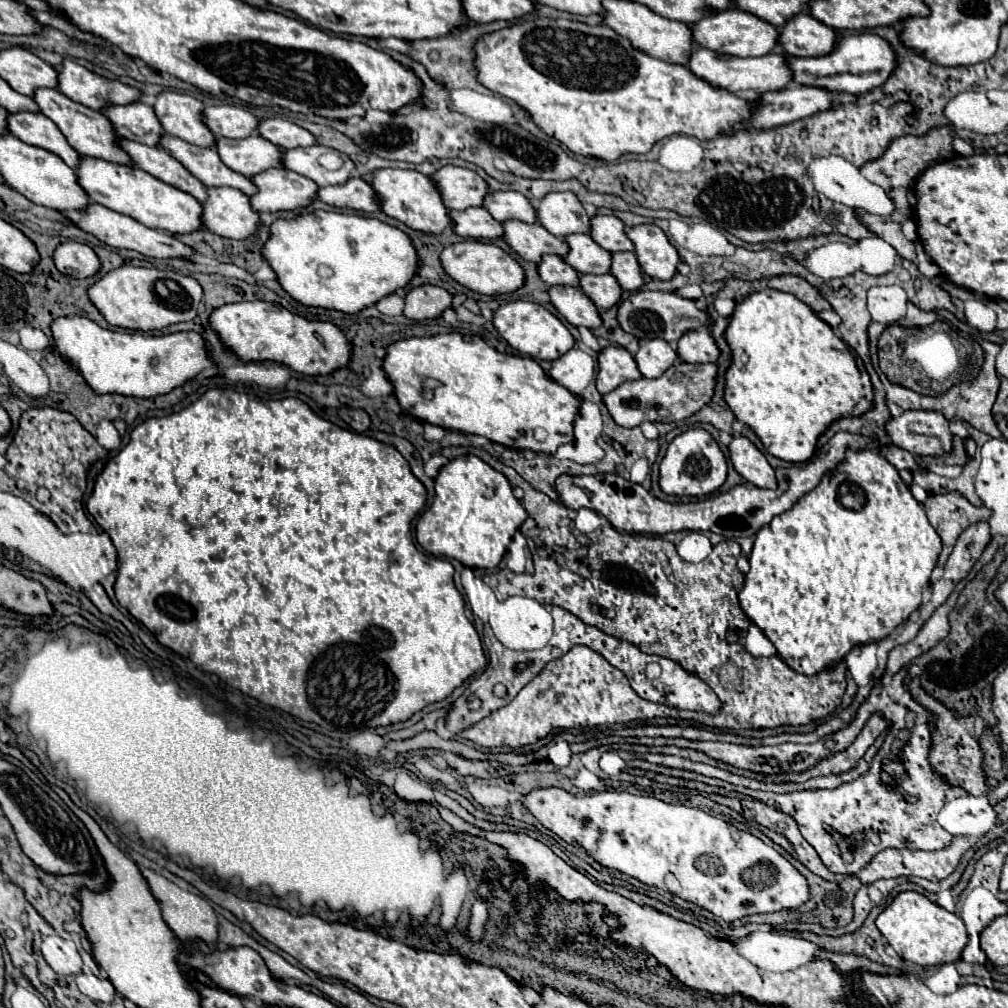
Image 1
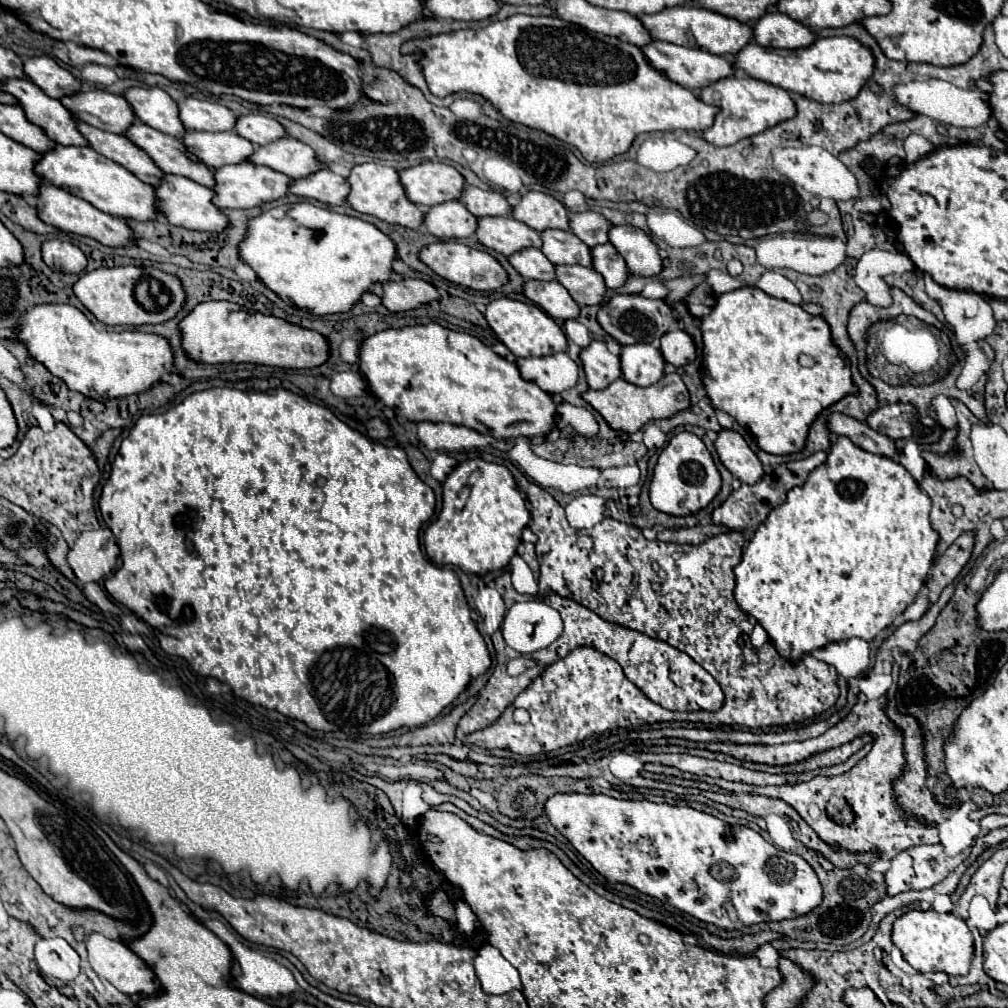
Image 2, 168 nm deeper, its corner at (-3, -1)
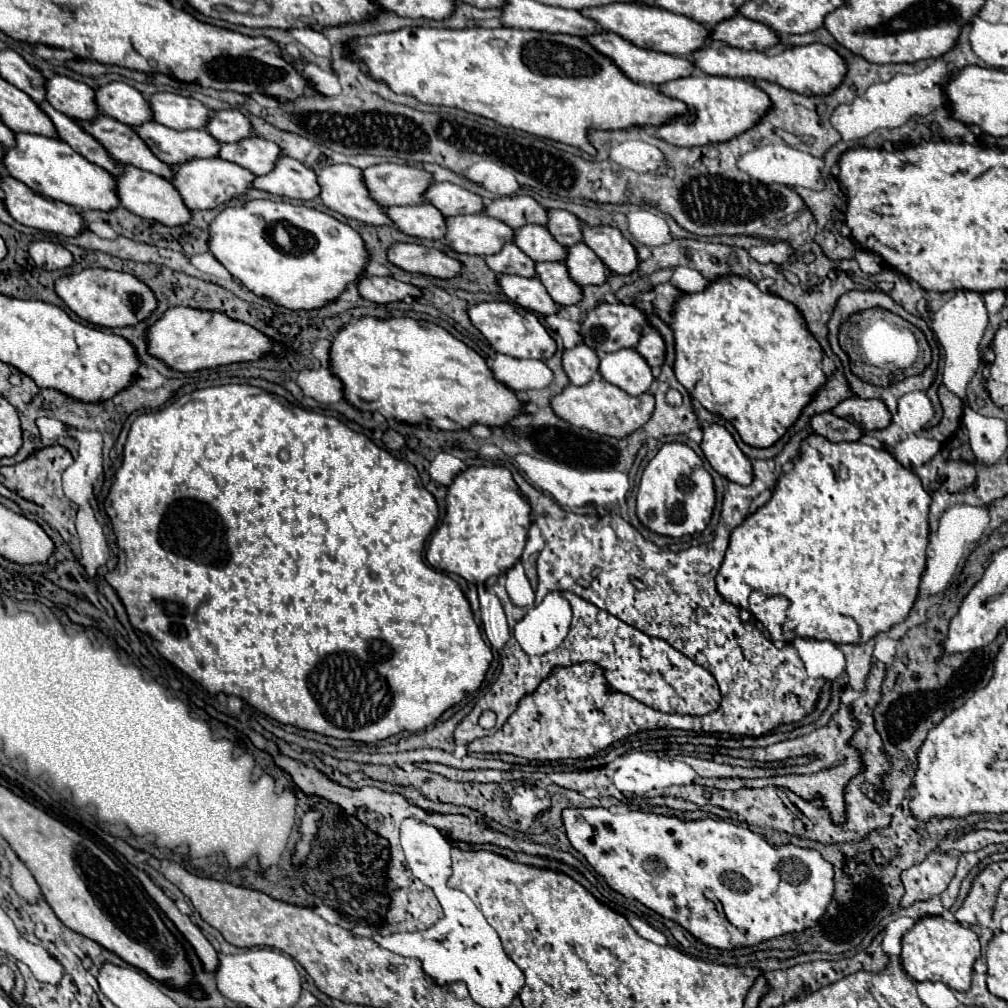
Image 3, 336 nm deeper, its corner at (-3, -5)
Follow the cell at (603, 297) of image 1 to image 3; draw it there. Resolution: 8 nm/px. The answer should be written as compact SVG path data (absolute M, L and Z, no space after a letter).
M543 262L537 264L537 278L547 288L549 296L559 306L579 304L583 300L583 288L569 276L563 262Z

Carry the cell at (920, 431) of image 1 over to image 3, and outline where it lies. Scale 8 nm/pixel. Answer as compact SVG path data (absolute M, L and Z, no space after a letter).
M847 398L833 408L833 414L857 424L863 430L883 430L893 420L893 414L883 404L883 400Z

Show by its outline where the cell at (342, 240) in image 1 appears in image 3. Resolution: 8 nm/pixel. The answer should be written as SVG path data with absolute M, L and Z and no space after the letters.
M251 200L245 206L237 206L237 208L225 208L213 222L211 222L211 242L209 242L209 250L213 252L213 256L239 280L243 282L251 292L255 292L257 296L269 298L271 302L289 308L289 310L317 310L323 308L327 304L331 304L335 298L339 298L345 288L351 282L357 282L361 276L365 276L365 266L369 264L369 250L361 238L361 234L357 230L353 230L349 224L339 222L337 218L319 212L315 208L307 208L307 206L297 206L297 204L289 204L289 202L271 202L271 200Z

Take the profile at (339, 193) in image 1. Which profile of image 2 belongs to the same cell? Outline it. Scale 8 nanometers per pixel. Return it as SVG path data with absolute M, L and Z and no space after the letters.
M321 168L311 176L291 180L287 190L295 196L315 198L323 204L343 204L349 194L349 182L343 176L333 174L329 168Z

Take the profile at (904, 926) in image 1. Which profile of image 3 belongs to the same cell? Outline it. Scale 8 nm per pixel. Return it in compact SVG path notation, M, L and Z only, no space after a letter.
M927 916L917 920L917 924L905 932L901 966L917 982L943 982L949 988L963 992L971 986L973 964L979 952L979 938L969 926L963 926L959 922L947 922L939 916Z

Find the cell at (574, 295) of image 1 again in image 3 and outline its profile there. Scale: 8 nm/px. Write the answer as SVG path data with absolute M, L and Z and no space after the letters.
M499 276L499 284L505 292L505 296L531 312L549 316L559 312L559 304L551 300L547 288L539 284L539 278L521 278L521 276Z

